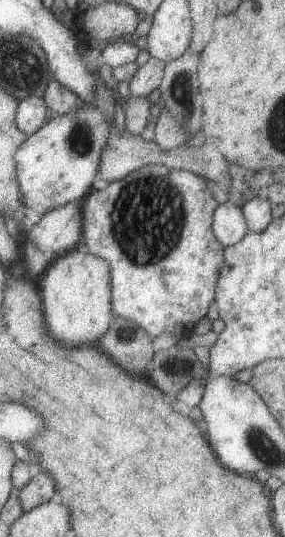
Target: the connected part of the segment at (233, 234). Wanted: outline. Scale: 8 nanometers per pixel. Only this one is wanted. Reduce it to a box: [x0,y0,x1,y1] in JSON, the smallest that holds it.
[213,202,248,247]

